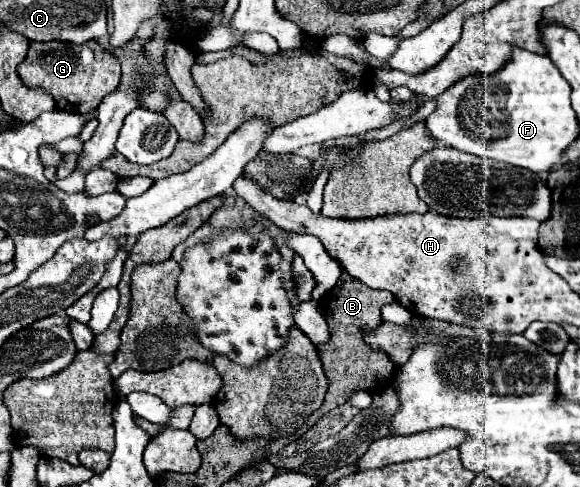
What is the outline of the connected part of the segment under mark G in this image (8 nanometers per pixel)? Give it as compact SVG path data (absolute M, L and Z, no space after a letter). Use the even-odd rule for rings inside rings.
M89 40L79 46L69 42L31 42L29 54L21 62L17 72L23 84L49 90L57 100L57 108L75 114L93 112L101 104L103 96L113 92L121 80L119 62L95 40Z

